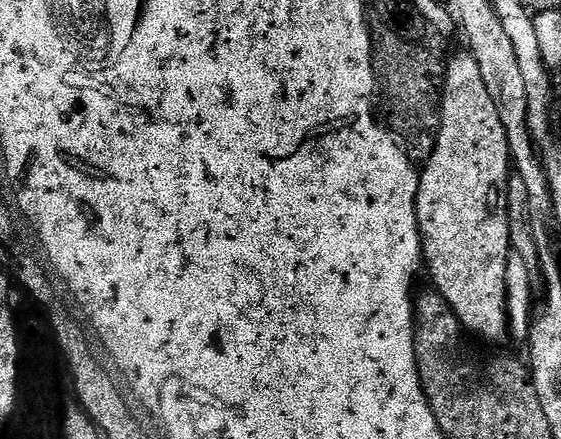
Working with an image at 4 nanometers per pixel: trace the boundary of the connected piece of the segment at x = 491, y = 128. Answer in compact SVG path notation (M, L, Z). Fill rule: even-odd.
M469 52L454 53L449 69L449 82L441 101L441 124L438 149L431 163L433 182L423 180L417 193L417 223L421 233L423 266L429 270L433 286L445 297L444 305L471 335L478 334L485 342L501 342L510 333L509 289L507 264L509 221L507 220L507 188L511 161L507 134L497 112L497 107L487 85L484 84L480 66Z

